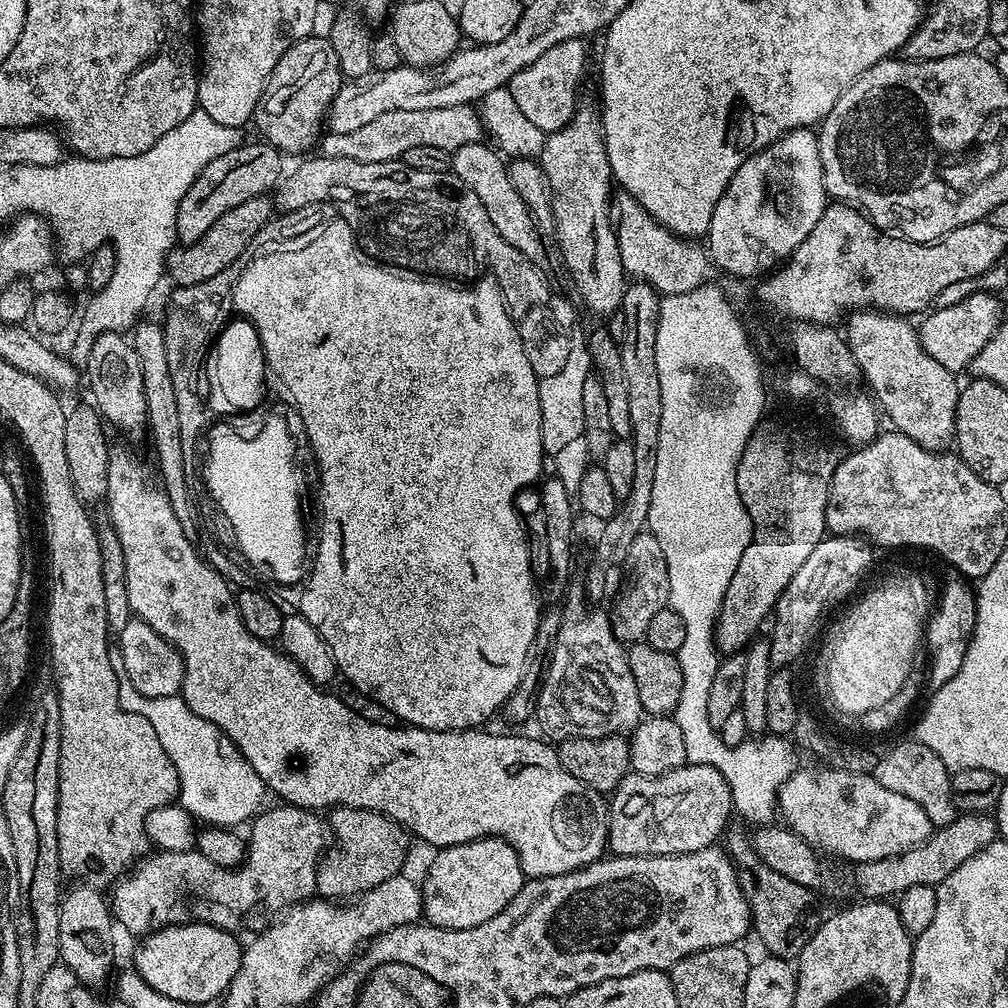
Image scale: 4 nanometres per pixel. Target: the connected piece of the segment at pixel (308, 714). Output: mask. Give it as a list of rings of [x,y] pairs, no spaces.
[[[119,450],[113,451],[112,457],[110,458],[110,474],[108,475],[108,495],[106,497],[106,505],[108,504],[108,512],[112,515],[112,517],[110,517],[110,523],[118,534],[118,541],[120,541],[122,546],[122,554],[125,556],[125,586],[126,592],[129,594],[130,610],[132,611],[132,615],[135,619],[146,622],[146,626],[154,626],[154,630],[158,630],[158,634],[162,634],[166,637],[168,641],[170,641],[170,643],[180,651],[180,657],[184,660],[184,687],[182,689],[182,695],[186,702],[186,706],[190,710],[194,710],[194,714],[198,714],[198,718],[206,718],[213,724],[213,726],[215,726],[215,728],[220,729],[225,736],[229,736],[230,739],[236,743],[237,748],[240,749],[240,752],[250,762],[250,766],[258,774],[258,778],[262,778],[265,789],[267,789],[271,795],[273,792],[274,795],[281,796],[281,798],[284,799],[281,801],[283,801],[285,805],[293,808],[307,808],[309,810],[321,810],[320,808],[325,808],[325,810],[331,810],[339,806],[341,808],[361,808],[362,810],[370,810],[371,812],[381,812],[383,816],[388,816],[391,820],[396,820],[400,824],[404,825],[415,839],[417,836],[418,839],[425,840],[428,844],[433,844],[433,849],[436,850],[449,848],[455,844],[465,844],[467,840],[480,840],[483,836],[496,836],[498,839],[506,841],[510,846],[514,846],[514,850],[518,854],[520,865],[522,866],[525,877],[531,879],[542,879],[544,876],[566,875],[568,872],[573,872],[585,865],[595,863],[605,855],[608,847],[608,804],[606,803],[605,797],[601,795],[601,793],[595,792],[589,784],[584,784],[578,778],[574,778],[574,774],[567,772],[562,766],[560,753],[555,747],[552,749],[550,745],[543,744],[542,741],[535,740],[532,736],[495,736],[494,733],[484,732],[488,730],[481,730],[480,728],[465,728],[463,732],[431,732],[425,728],[413,728],[411,726],[387,728],[381,724],[375,724],[374,722],[370,722],[366,718],[362,718],[356,712],[352,711],[351,706],[349,706],[349,704],[345,704],[339,695],[331,696],[331,694],[328,693],[328,690],[321,690],[318,685],[315,684],[315,682],[308,677],[308,675],[306,675],[306,673],[298,667],[292,659],[290,659],[289,656],[284,655],[283,651],[281,651],[279,647],[273,646],[267,640],[254,638],[254,634],[250,634],[250,630],[246,630],[246,626],[242,626],[242,618],[236,609],[233,589],[228,589],[228,586],[230,587],[229,581],[225,579],[220,572],[213,568],[200,552],[200,556],[196,553],[196,548],[192,545],[192,543],[194,543],[193,537],[188,536],[186,534],[186,530],[182,530],[182,522],[178,522],[178,518],[170,506],[170,498],[167,493],[164,492],[163,487],[161,487],[159,483],[152,484],[152,474],[154,478],[153,469],[151,472],[151,470],[148,469],[134,453],[119,452]]]

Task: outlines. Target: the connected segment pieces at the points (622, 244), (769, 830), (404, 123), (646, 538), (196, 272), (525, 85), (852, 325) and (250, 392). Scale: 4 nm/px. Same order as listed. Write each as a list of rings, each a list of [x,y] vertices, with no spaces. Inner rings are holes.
[[[623,190],[614,196],[614,223],[618,254],[629,277],[654,286],[654,290],[664,296],[684,294],[713,279],[714,265],[703,243],[663,228],[630,193]]]
[[[960,814],[954,822],[950,822],[945,828],[938,828],[933,831],[926,842],[922,842],[917,848],[906,850],[900,856],[880,858],[870,862],[849,863],[847,866],[840,866],[836,876],[819,860],[817,849],[787,826],[772,828],[773,826],[760,826],[751,833],[752,849],[754,854],[770,870],[782,874],[782,878],[790,878],[790,882],[798,882],[798,886],[819,890],[828,888],[836,880],[836,888],[840,892],[853,892],[853,897],[861,901],[878,900],[887,901],[889,898],[898,898],[910,886],[935,886],[943,882],[946,874],[954,874],[966,858],[978,854],[986,846],[990,846],[998,839],[996,822],[988,814]]]
[[[473,105],[442,106],[438,110],[390,110],[390,114],[382,114],[362,126],[359,130],[350,130],[350,134],[338,134],[325,131],[318,141],[319,155],[330,158],[354,158],[358,162],[386,162],[398,160],[403,157],[406,150],[413,146],[438,146],[438,150],[446,150],[451,153],[458,150],[458,146],[467,144],[479,144],[485,139],[486,131],[480,120],[479,111]]]
[[[640,532],[630,546],[624,564],[624,583],[621,585],[616,604],[610,610],[610,619],[615,636],[624,644],[641,641],[650,624],[660,609],[667,607],[669,600],[669,574],[666,570],[666,558],[662,548],[652,532]]]
[[[265,194],[258,198],[250,198],[250,202],[242,202],[242,206],[234,206],[234,210],[226,210],[202,238],[193,244],[173,247],[166,256],[166,272],[172,275],[172,284],[176,286],[194,286],[198,282],[206,282],[206,278],[214,278],[218,270],[226,270],[235,260],[241,259],[244,251],[252,244],[252,239],[268,224],[274,213],[274,200]]]
[[[583,39],[558,42],[558,46],[550,46],[542,58],[530,62],[514,78],[510,78],[506,87],[514,98],[518,110],[538,126],[541,134],[557,132],[575,114],[578,107],[576,91],[580,88],[580,79],[584,76],[584,67],[588,64],[588,48]]]
[[[858,310],[847,317],[848,345],[858,362],[863,383],[872,386],[871,395],[878,401],[879,407],[888,415],[893,429],[906,438],[918,442],[918,446],[933,450],[944,450],[953,443],[956,434],[956,406],[960,397],[961,385],[956,384],[957,373],[946,370],[942,362],[930,358],[926,350],[922,350],[919,331],[912,328],[907,319],[895,314],[882,313],[878,310]]]
[[[243,318],[235,319],[217,333],[205,360],[211,413],[229,413],[236,408],[236,402],[256,402],[260,391],[266,387],[267,364],[260,357],[256,327]]]

